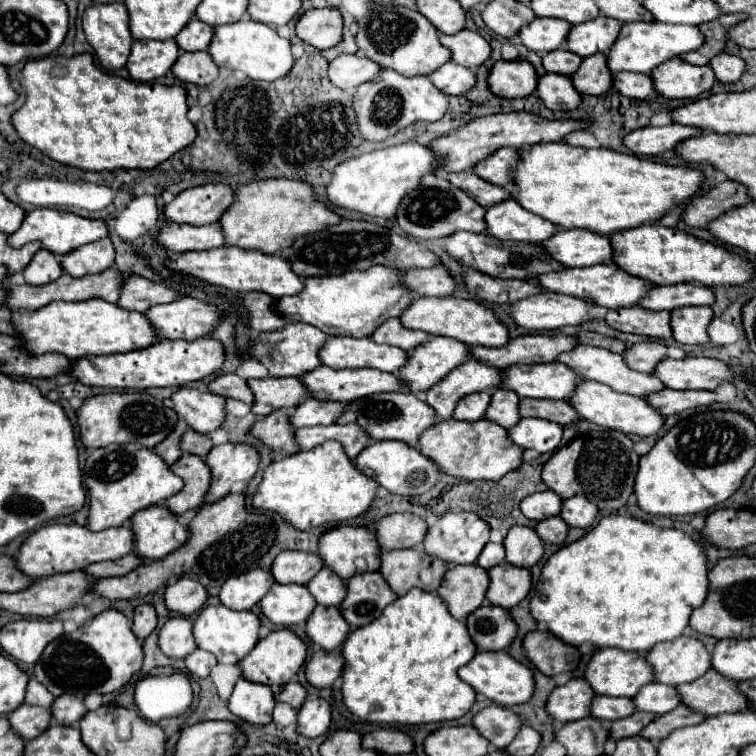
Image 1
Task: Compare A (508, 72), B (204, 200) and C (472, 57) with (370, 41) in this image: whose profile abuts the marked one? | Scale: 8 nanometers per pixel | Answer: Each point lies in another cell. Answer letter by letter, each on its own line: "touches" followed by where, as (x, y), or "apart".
A: apart
B: apart
C: touches (443, 46)

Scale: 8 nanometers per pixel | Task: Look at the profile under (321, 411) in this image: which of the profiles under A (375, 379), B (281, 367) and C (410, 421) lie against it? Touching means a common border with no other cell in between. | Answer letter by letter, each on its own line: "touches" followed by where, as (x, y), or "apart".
A: touches (327, 400)
B: apart
C: touches (342, 413)

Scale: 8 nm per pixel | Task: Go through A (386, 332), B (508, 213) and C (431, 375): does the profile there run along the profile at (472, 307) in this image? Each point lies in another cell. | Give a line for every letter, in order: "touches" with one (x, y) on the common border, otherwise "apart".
A: touches (414, 329)
B: apart
C: touches (453, 338)

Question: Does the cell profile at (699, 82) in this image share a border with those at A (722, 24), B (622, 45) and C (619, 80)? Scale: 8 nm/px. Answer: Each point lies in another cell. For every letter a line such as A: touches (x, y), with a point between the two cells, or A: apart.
A: touches (692, 63)
B: touches (662, 62)
C: touches (651, 82)

